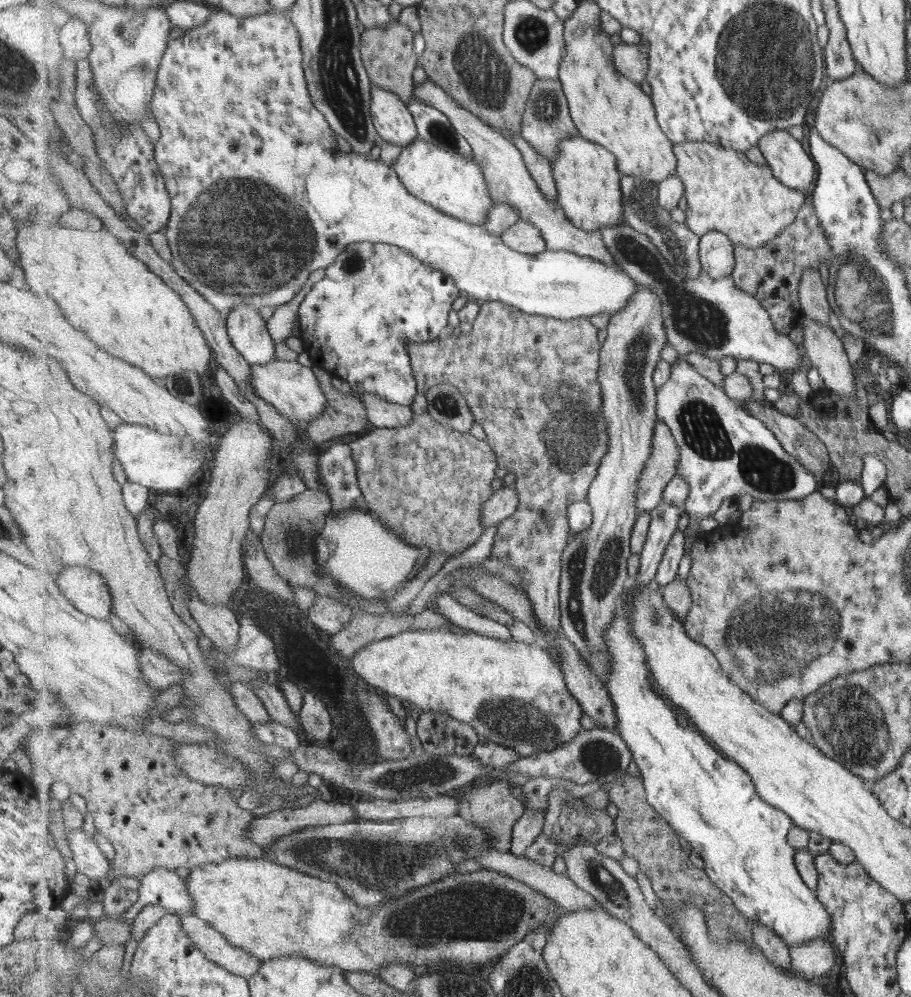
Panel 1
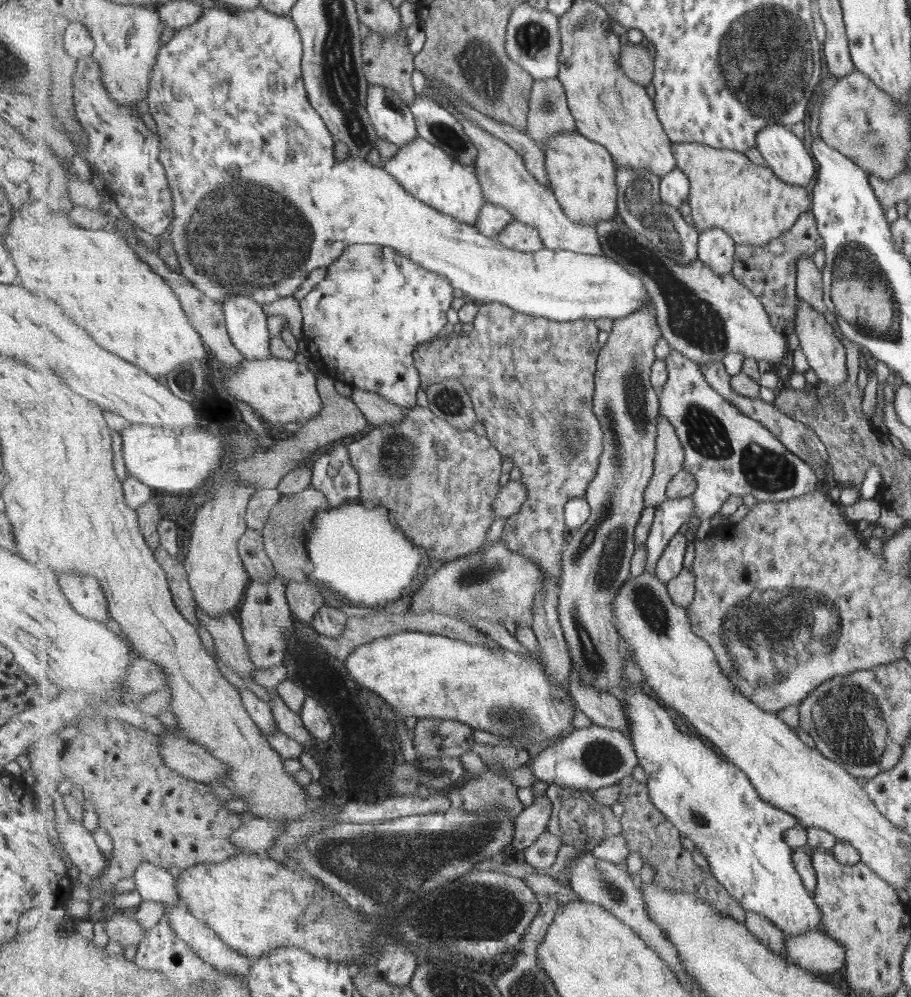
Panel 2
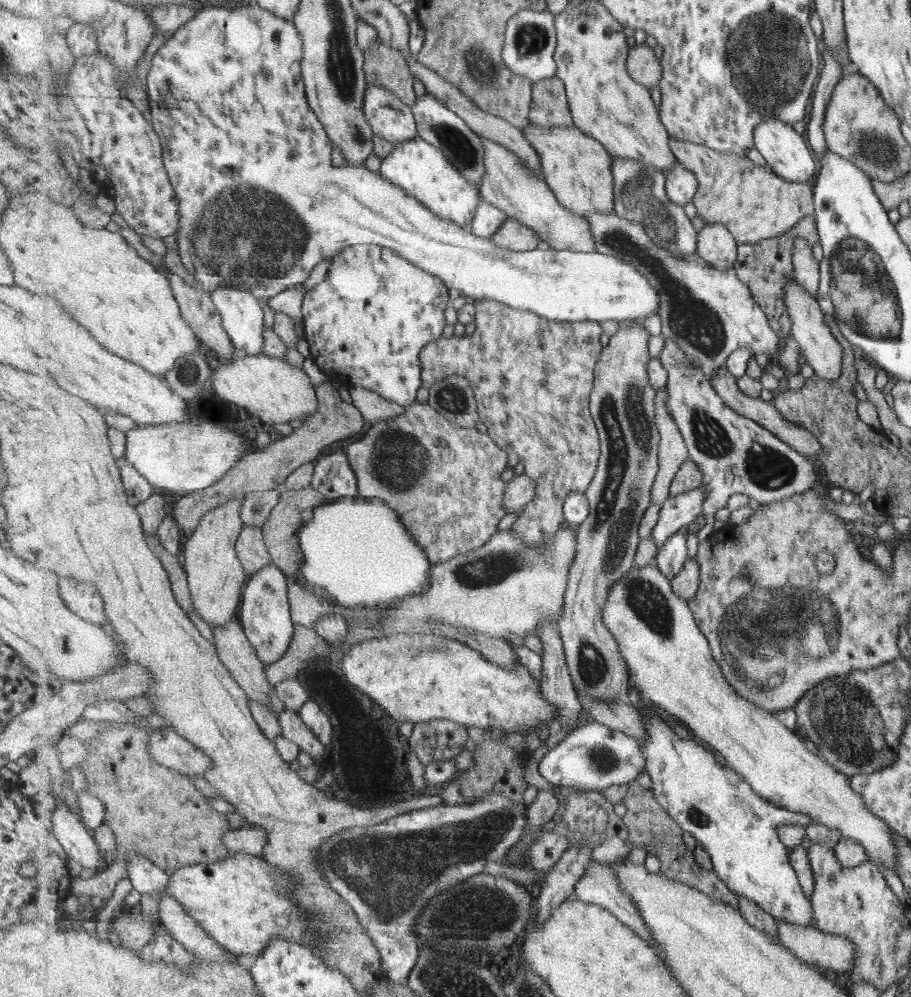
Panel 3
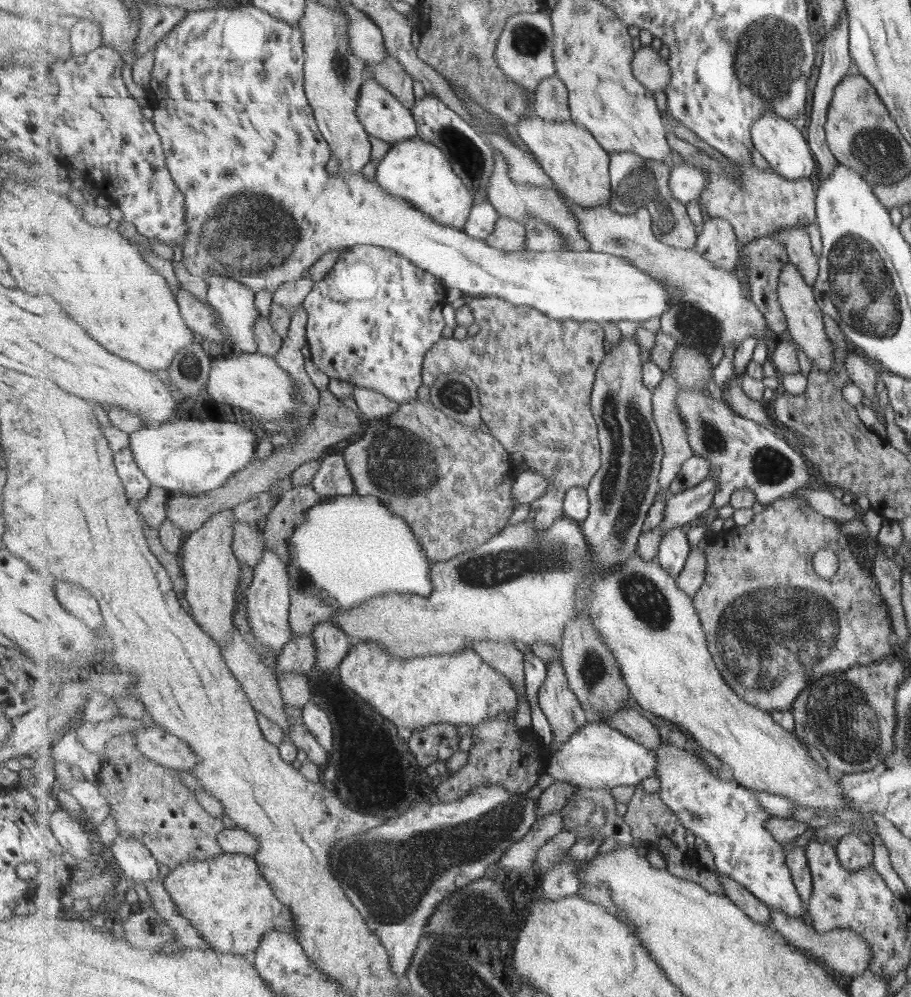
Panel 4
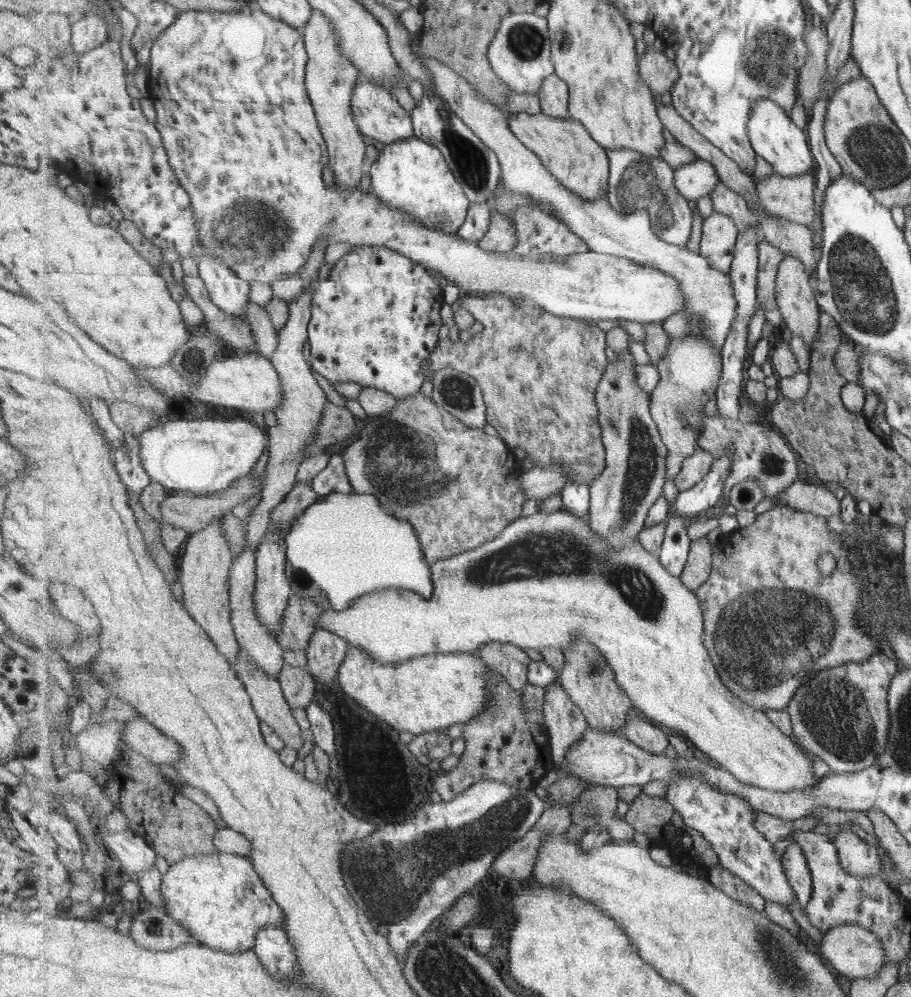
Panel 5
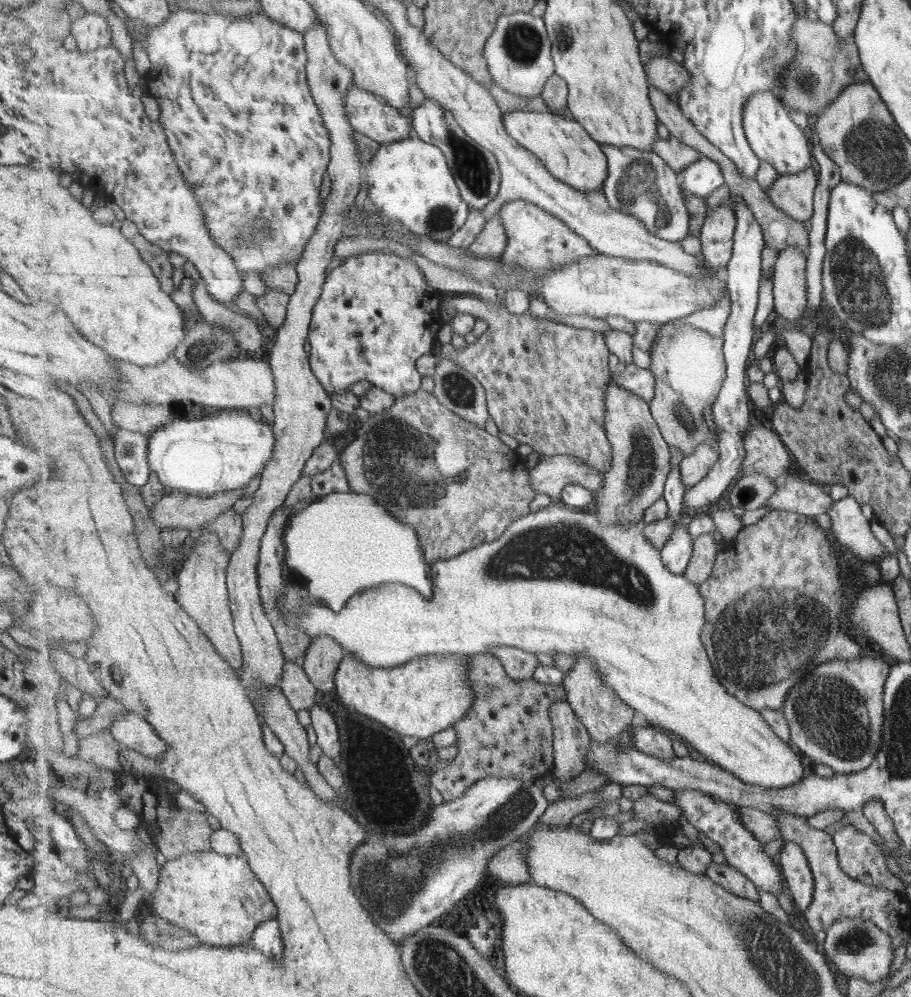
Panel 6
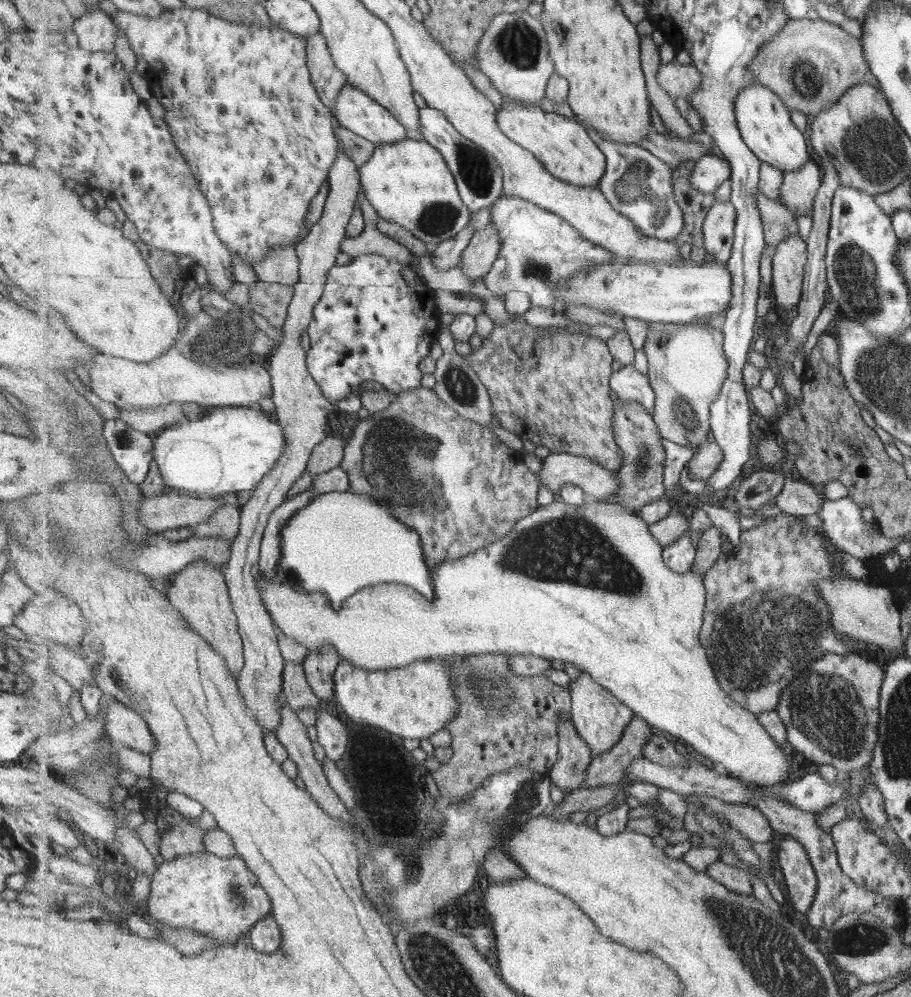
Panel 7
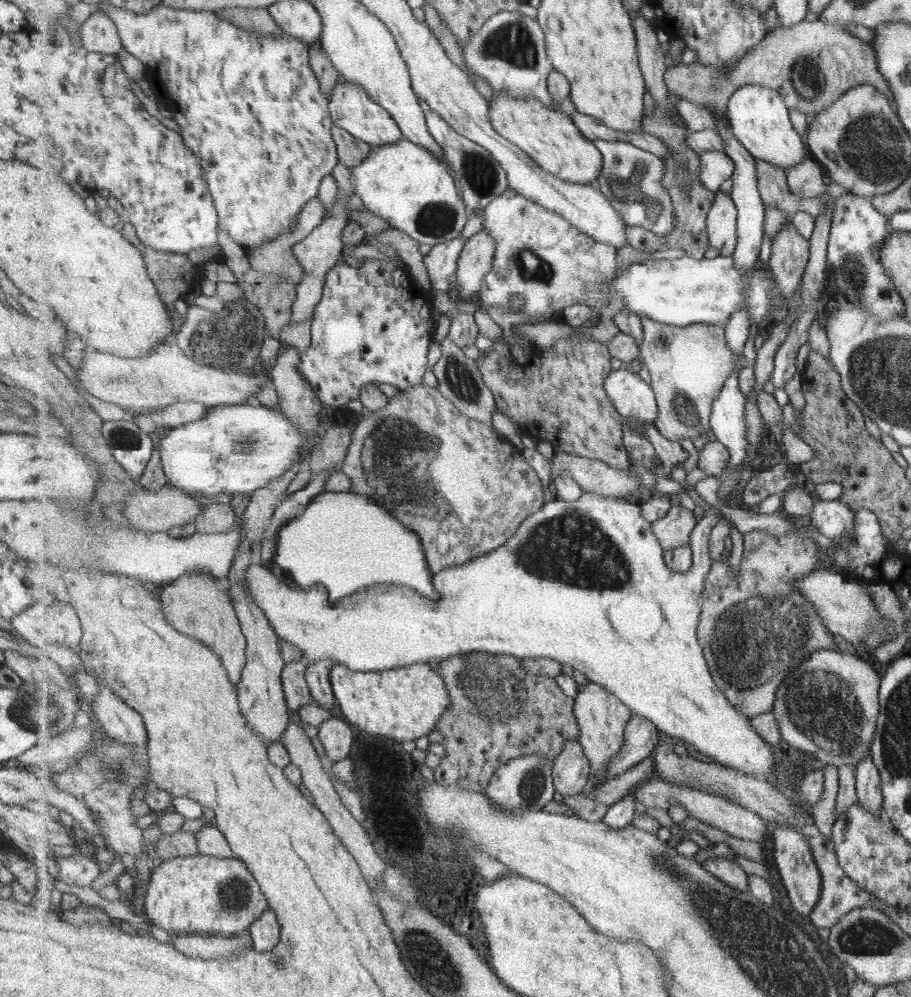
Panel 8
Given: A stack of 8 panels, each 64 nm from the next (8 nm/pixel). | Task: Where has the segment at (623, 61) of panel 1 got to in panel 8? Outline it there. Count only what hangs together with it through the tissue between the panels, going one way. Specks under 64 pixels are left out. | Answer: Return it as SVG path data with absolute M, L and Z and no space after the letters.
M819 19L813 22L803 20L795 26L777 25L726 77L717 67L696 62L671 65L665 78L671 94L683 96L704 108L711 105L719 113L725 111L735 91L748 84L771 87L779 92L789 109L816 115L829 109L840 96L857 85L873 85L894 102L875 50L841 27Z

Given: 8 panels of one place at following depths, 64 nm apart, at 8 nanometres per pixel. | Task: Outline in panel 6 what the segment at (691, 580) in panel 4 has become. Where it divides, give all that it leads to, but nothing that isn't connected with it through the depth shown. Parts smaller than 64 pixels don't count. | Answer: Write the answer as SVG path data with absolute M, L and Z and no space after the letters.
M718 532L705 534L695 539L695 555L690 560L690 566L685 576L695 584L703 584L713 572L716 557L721 549L722 539Z

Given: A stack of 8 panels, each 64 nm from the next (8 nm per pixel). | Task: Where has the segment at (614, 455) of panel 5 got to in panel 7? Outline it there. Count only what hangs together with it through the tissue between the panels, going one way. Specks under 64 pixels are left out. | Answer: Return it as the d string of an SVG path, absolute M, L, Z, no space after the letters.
M612 395L615 403L616 416L614 427L616 442L623 455L623 467L615 471L621 480L619 491L610 500L630 508L633 514L639 516L644 506L650 502L666 497L665 460L667 453L662 445L662 435L653 415L646 411L643 404L636 401L625 401L620 396Z

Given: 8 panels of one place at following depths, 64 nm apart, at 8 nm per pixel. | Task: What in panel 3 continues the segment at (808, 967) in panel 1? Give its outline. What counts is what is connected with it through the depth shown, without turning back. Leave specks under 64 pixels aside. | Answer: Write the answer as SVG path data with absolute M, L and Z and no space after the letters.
M778 920L778 926L782 944L793 951L795 956L799 956L805 964L815 966L815 968L819 968L832 976L853 971L855 959L857 959L857 950L855 950L854 942L847 936L825 933L816 927L796 925L786 920Z

